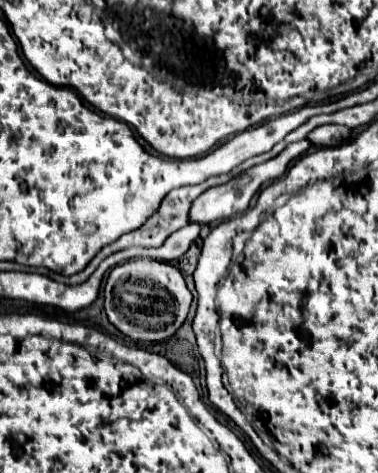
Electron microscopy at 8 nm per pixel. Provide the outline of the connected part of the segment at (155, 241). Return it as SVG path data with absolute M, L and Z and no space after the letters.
M218 175L218 177L210 177L208 181L204 181L204 183L200 183L200 185L192 185L192 187L180 187L180 189L174 189L174 191L170 191L164 199L162 199L162 203L160 203L160 209L158 209L158 213L154 215L154 217L150 217L148 219L148 225L144 225L144 227L140 227L138 231L134 231L134 233L128 233L128 235L124 235L124 237L120 237L116 243L112 243L112 245L108 245L108 247L104 247L90 263L88 263L88 267L82 271L82 273L76 273L76 275L72 275L72 285L78 285L78 283L84 283L94 271L96 271L96 267L108 257L108 255L112 255L112 253L116 253L116 251L122 251L122 249L128 249L128 247L134 247L134 245L138 245L138 247L160 247L164 241L166 241L166 237L170 237L170 233L174 233L174 231L178 231L180 227L184 227L186 223L188 223L188 209L190 209L190 203L198 197L198 195L202 195L206 189L210 189L210 187L214 187L214 185L222 185L224 183L224 179L226 179L226 175Z

